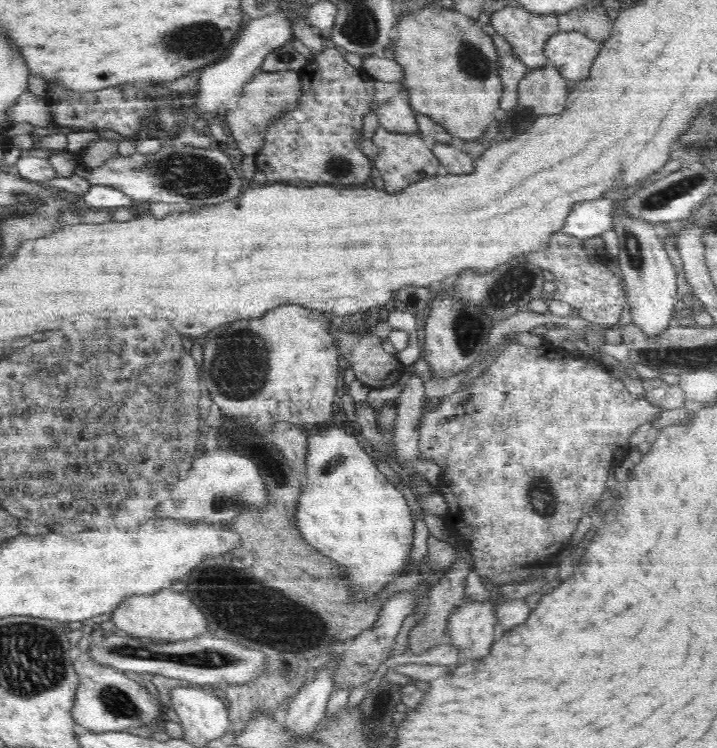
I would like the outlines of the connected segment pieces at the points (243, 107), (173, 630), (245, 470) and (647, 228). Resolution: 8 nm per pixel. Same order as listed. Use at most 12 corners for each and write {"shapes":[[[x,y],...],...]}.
{"shapes":[[[262,71],[226,122],[245,155],[302,96],[298,71]],[[171,588],[113,610],[123,634],[160,643],[208,632],[198,606]],[[204,452],[154,517],[226,524],[264,508],[252,458]],[[614,212],[631,322],[671,326],[682,291],[652,223]]]}

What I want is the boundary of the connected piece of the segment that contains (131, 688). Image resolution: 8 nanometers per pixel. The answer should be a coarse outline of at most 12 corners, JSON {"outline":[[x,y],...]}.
{"outline":[[84,651],[73,720],[90,732],[162,724],[164,707]]}

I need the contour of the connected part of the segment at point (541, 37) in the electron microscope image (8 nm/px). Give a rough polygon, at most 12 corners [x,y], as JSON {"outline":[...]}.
{"outline":[[510,5],[490,24],[530,70],[550,64],[544,48],[556,15]]}

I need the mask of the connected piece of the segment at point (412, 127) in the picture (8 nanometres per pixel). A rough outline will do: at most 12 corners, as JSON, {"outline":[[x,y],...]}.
{"outline":[[403,96],[374,110],[386,130],[419,134],[415,111]]}

